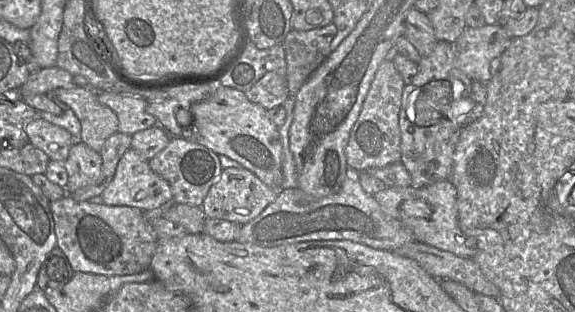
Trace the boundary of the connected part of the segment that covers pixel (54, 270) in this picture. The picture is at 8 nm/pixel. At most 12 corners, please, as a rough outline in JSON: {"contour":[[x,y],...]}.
{"contour":[[55,247],[38,272],[36,289],[62,288],[74,275]]}

